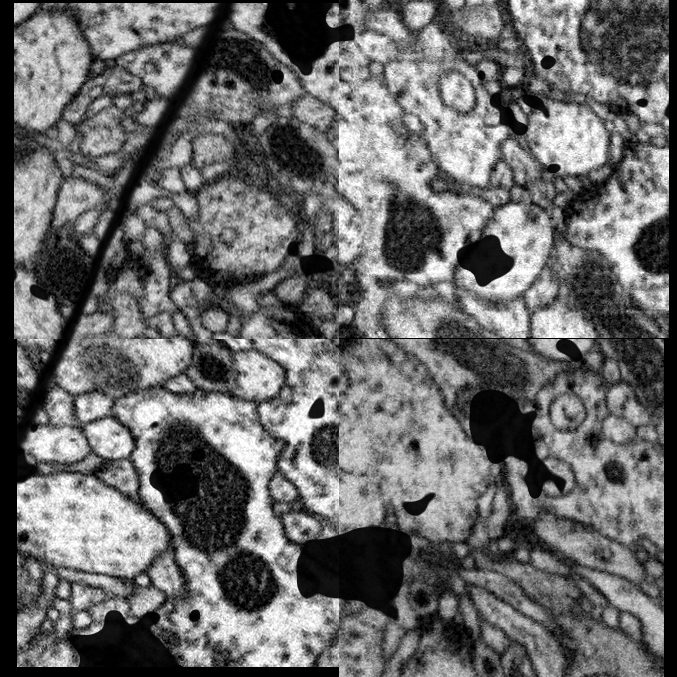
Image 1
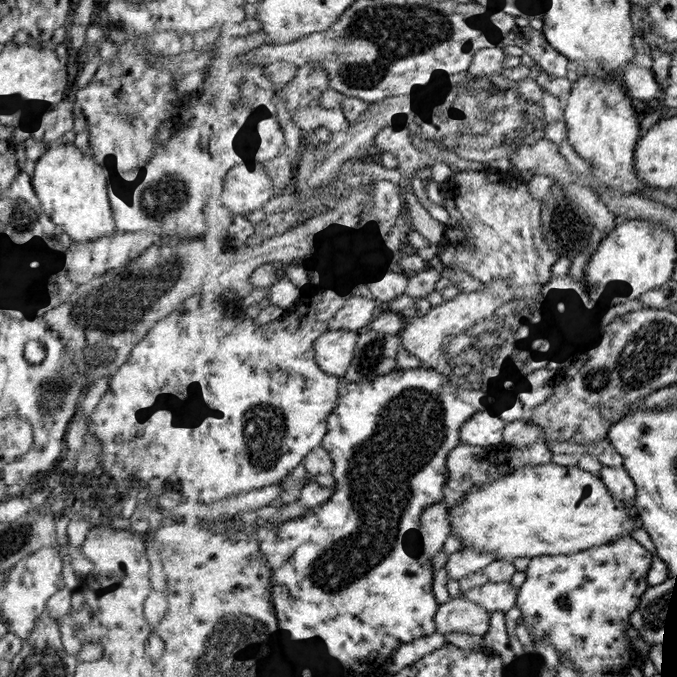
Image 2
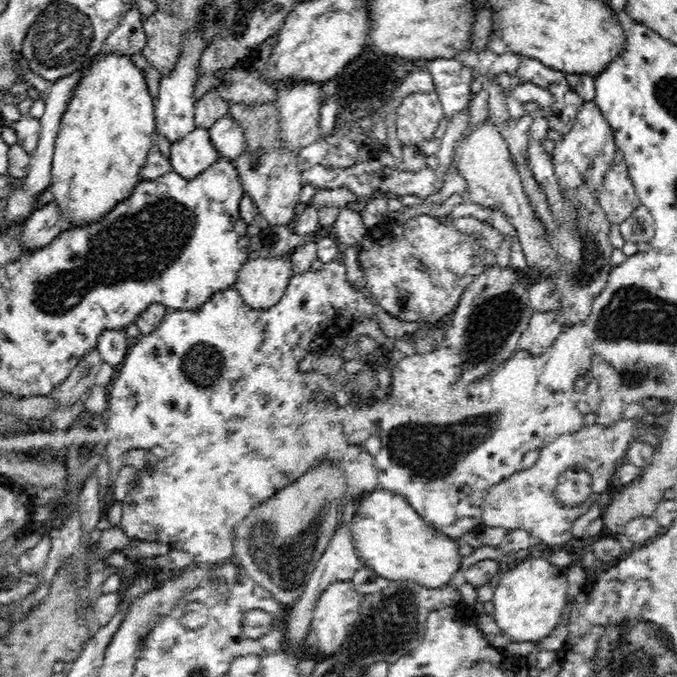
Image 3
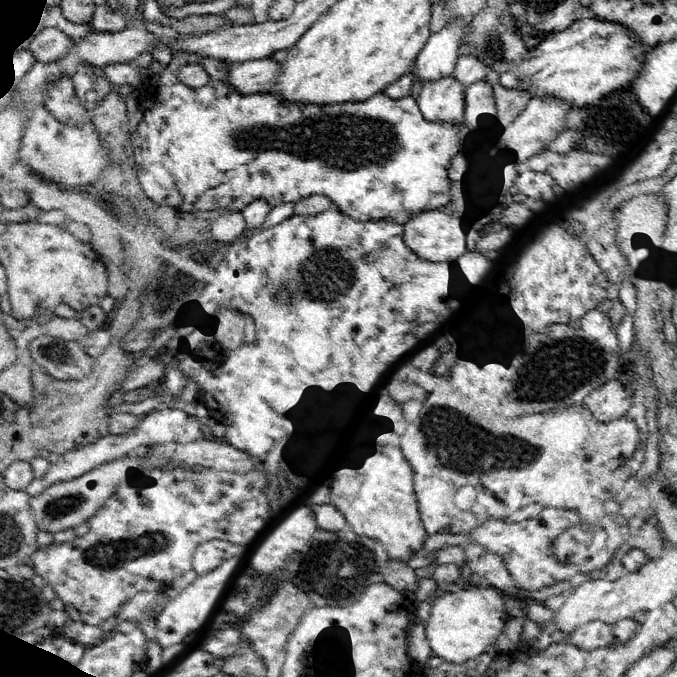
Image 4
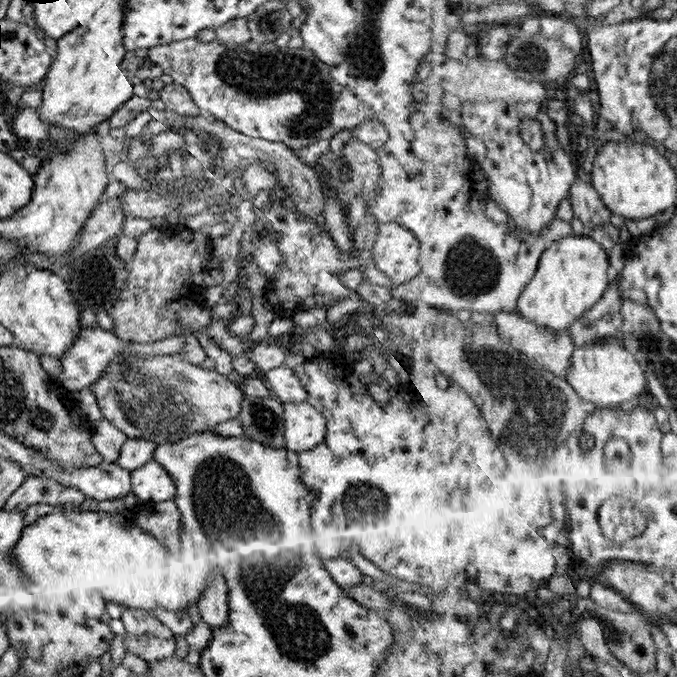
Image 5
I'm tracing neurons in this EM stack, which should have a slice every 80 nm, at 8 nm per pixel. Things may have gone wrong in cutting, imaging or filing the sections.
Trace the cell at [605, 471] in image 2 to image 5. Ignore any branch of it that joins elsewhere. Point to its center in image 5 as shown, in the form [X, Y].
[5, 527]

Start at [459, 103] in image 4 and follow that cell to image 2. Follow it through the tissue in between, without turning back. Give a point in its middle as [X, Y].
[486, 429]

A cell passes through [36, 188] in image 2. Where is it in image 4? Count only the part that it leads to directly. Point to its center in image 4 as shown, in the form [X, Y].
[372, 490]

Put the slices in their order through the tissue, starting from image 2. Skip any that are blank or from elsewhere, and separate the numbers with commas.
2, 5, 1, 3, 4

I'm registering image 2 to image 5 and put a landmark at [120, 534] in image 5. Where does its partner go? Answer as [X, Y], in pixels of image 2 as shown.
[505, 483]

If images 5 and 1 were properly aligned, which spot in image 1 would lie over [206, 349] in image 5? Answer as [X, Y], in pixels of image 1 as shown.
[148, 317]

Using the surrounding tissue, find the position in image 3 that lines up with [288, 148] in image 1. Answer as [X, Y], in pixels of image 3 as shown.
[502, 314]

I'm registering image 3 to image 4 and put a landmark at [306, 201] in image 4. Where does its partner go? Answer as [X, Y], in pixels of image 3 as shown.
[145, 319]

